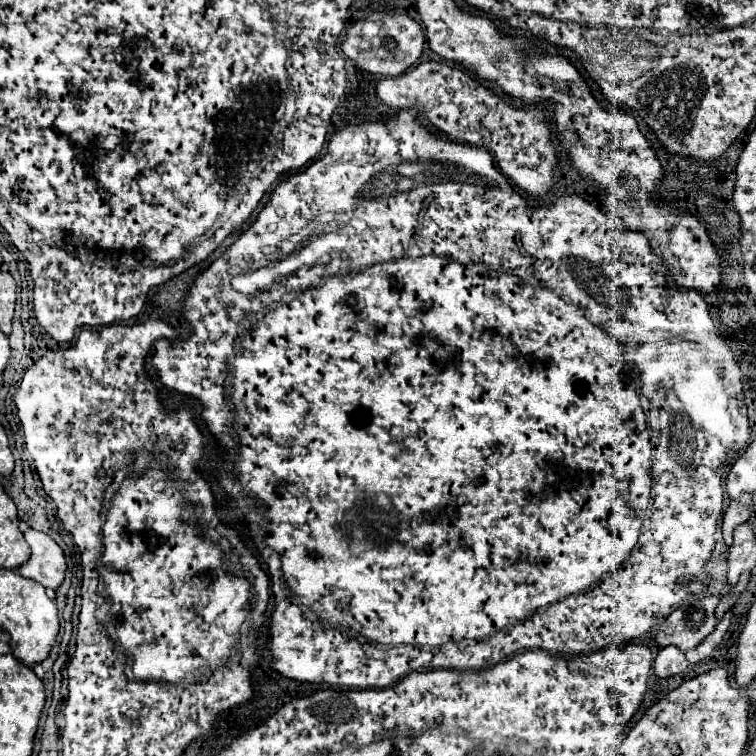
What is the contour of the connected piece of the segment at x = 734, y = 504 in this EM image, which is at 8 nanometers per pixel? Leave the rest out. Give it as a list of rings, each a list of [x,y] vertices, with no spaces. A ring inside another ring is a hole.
[[[741,495],[741,499],[731,501],[731,505],[727,507],[727,511],[723,515],[723,539],[725,539],[727,547],[733,545],[735,527],[747,523],[749,517],[751,517],[751,511],[753,511],[751,495]]]

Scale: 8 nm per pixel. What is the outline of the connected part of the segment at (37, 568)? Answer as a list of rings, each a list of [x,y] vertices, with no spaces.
[[[29,529],[25,533],[25,541],[31,547],[31,559],[21,565],[19,573],[55,591],[63,583],[67,571],[63,549],[49,535],[35,529]]]

